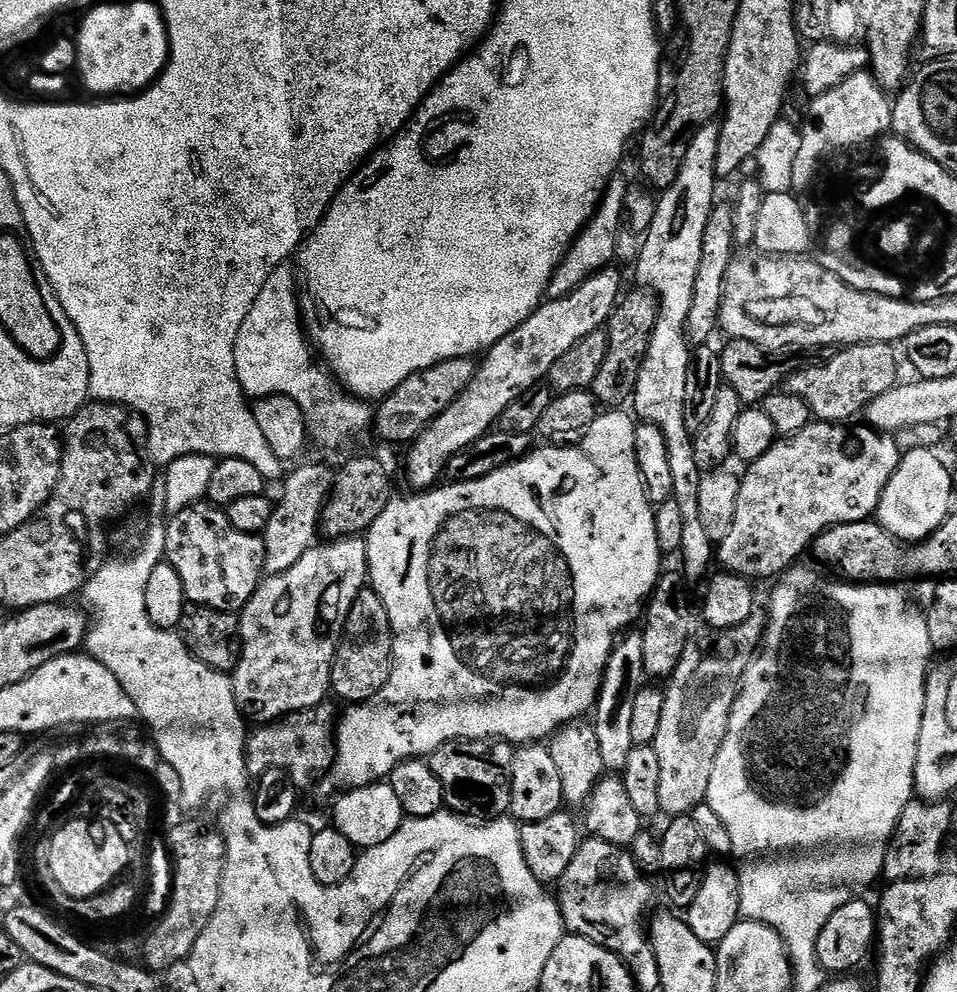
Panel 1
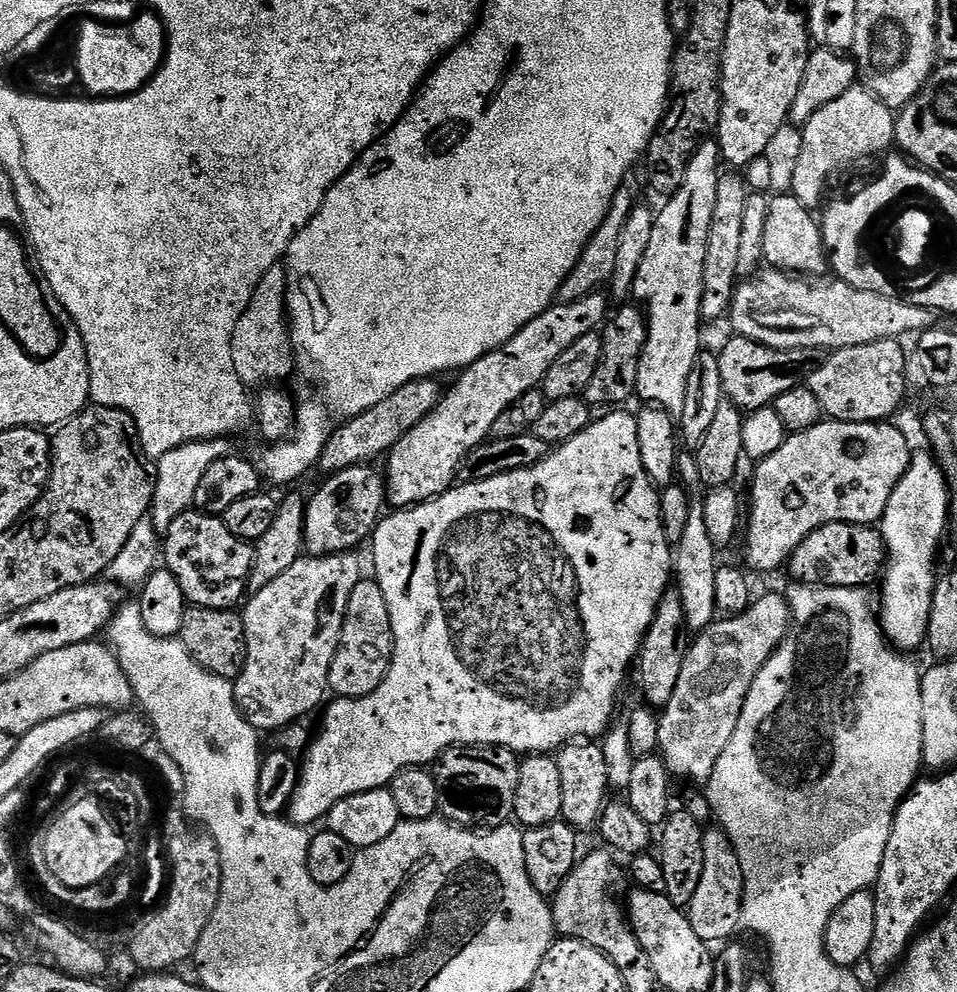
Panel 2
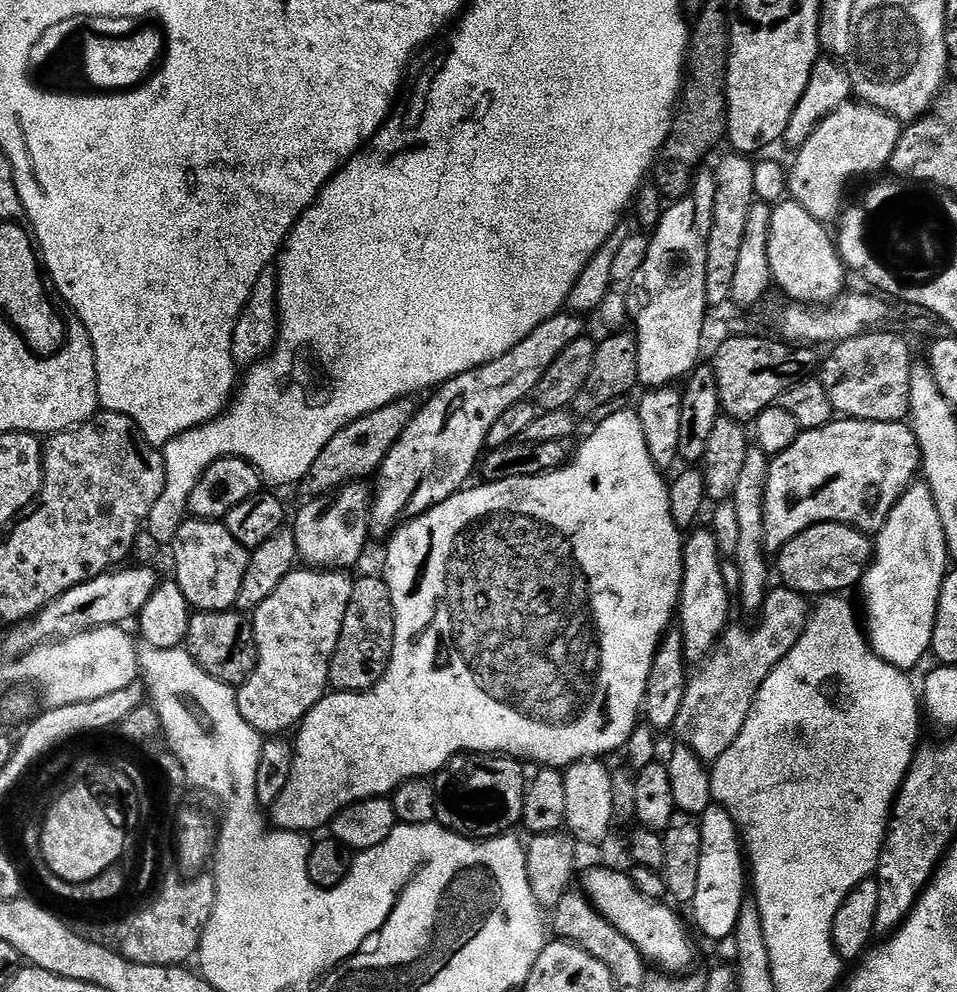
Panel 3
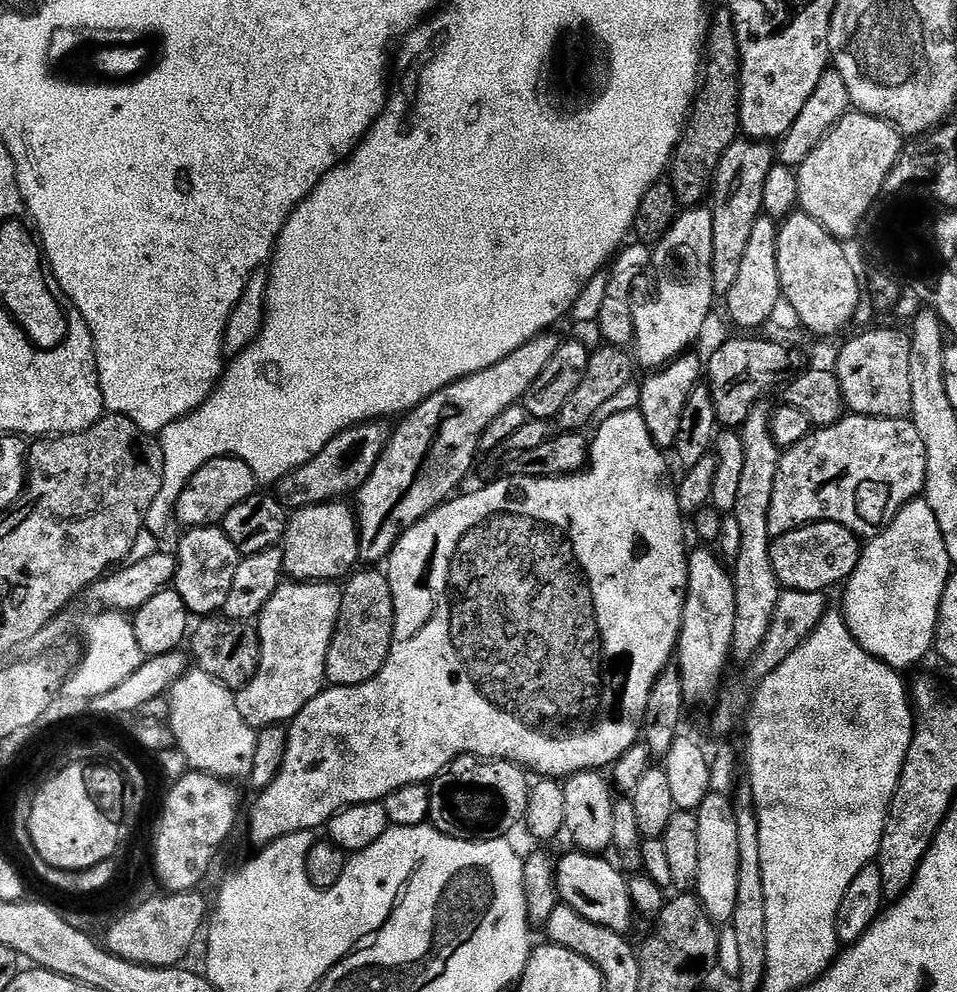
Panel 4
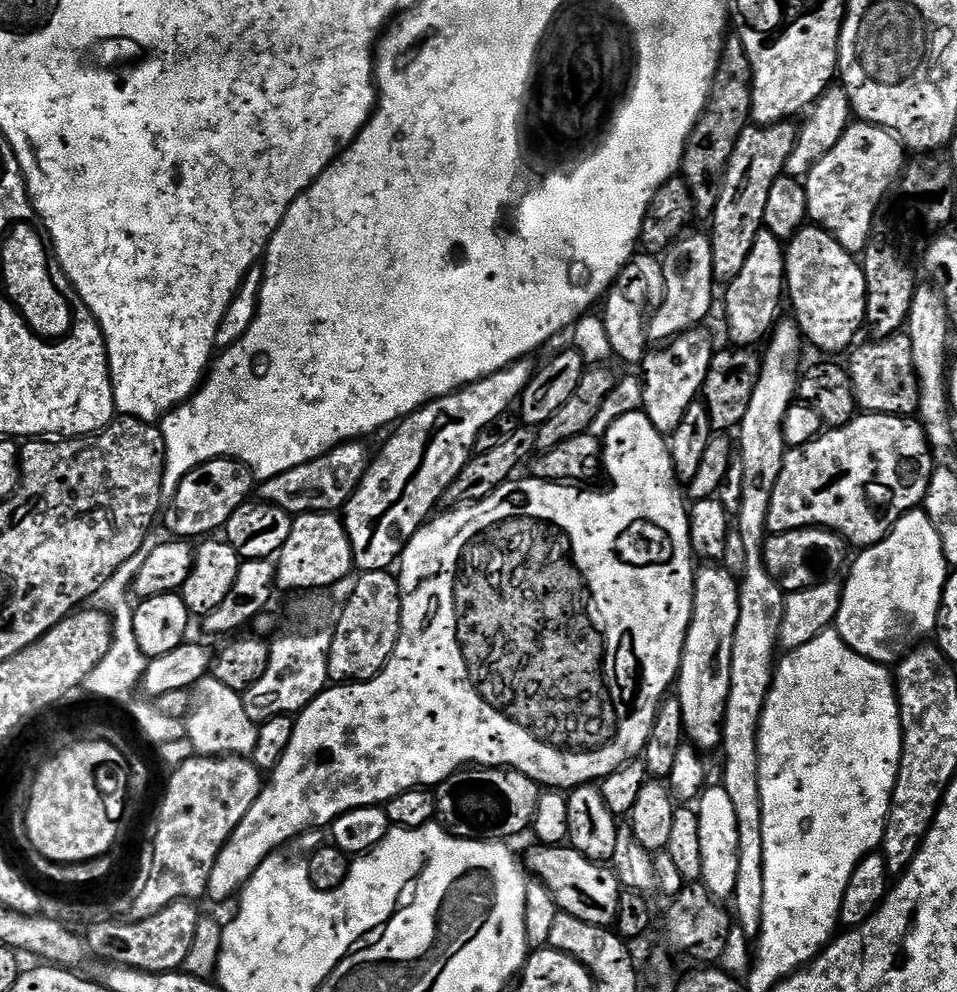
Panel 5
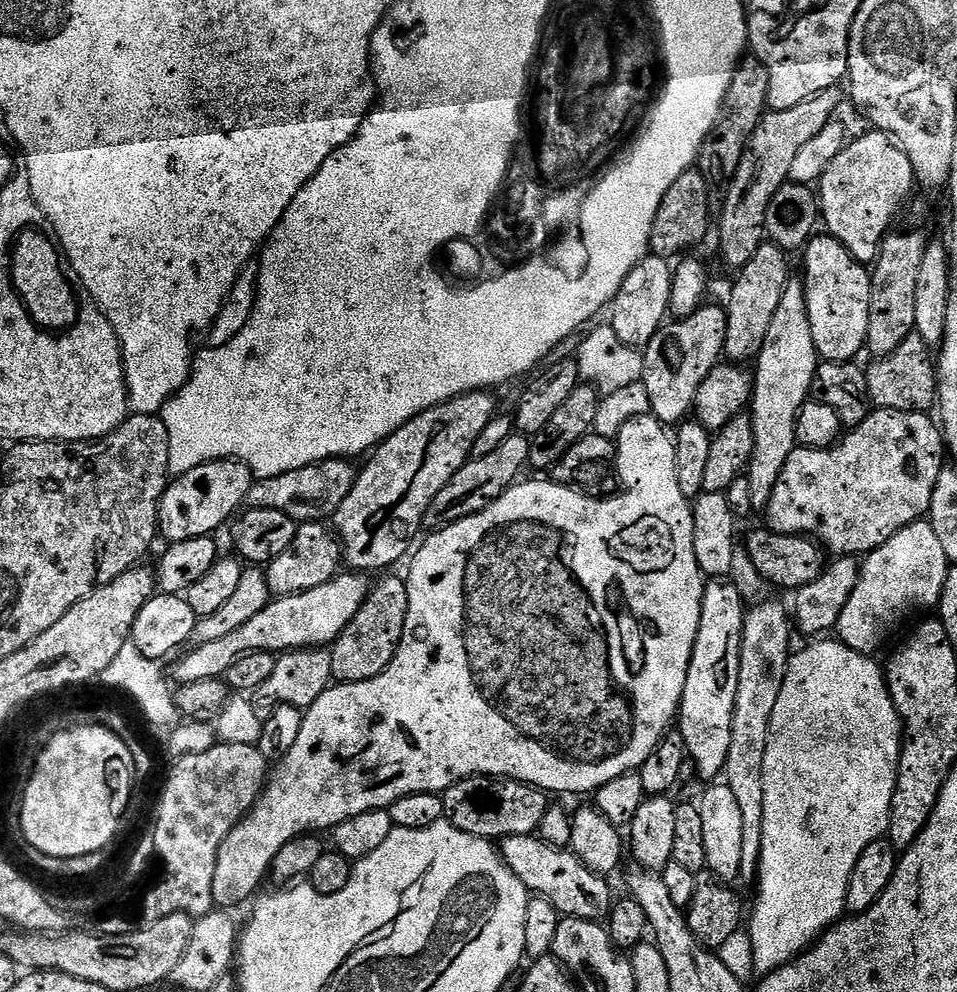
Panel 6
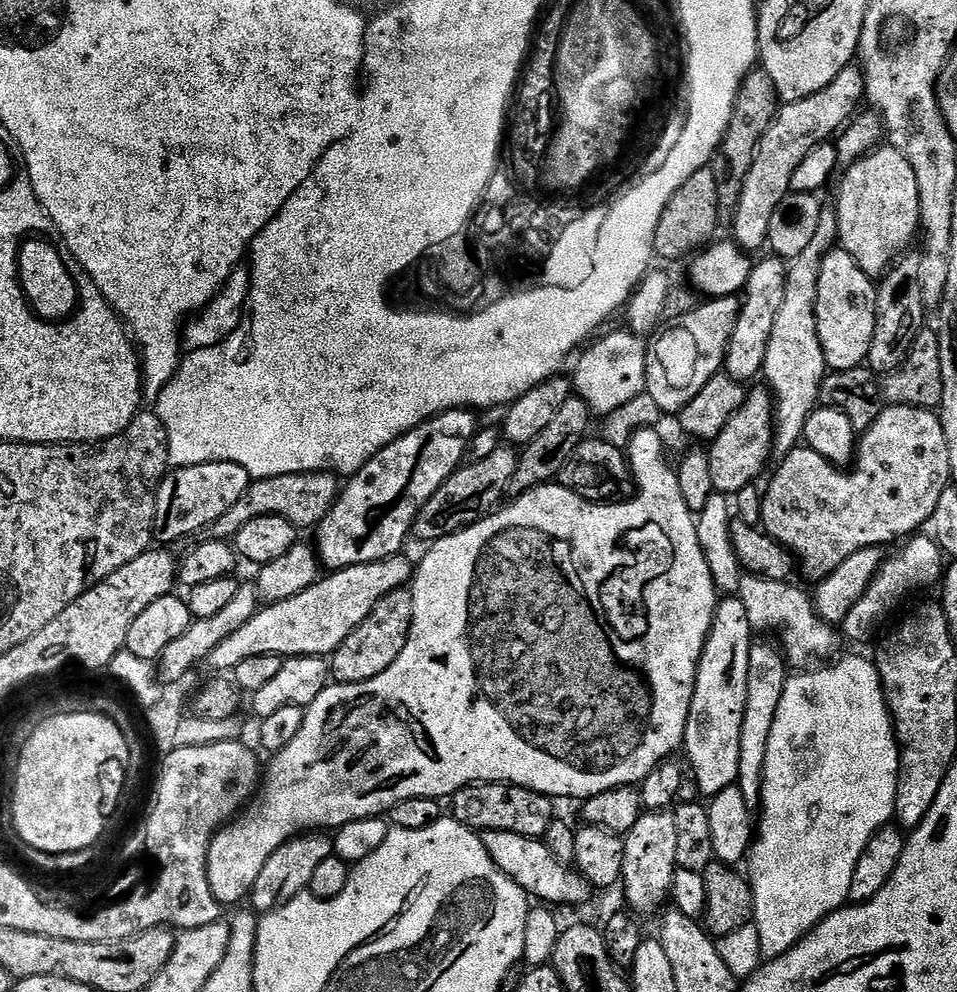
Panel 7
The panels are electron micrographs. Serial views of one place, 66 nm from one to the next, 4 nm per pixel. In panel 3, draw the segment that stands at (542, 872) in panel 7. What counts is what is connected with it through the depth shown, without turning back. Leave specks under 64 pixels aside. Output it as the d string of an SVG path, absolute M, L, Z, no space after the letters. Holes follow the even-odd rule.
M592 868L584 877L582 876L579 877L578 884L589 902L619 932L626 934L626 938L630 938L634 946L638 946L645 960L669 974L684 974L693 967L692 940L688 937L679 914L675 912L677 911L675 907L667 908L669 905L663 900L646 898L646 894L642 894L638 886L634 886L632 877L627 871L619 872L616 868Z

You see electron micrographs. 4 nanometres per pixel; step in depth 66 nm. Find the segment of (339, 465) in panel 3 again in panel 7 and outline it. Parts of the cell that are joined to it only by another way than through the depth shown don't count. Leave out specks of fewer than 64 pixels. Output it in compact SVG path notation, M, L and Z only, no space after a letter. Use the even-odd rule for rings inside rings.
M303 472L302 474L278 474L274 478L252 480L246 494L222 514L210 526L210 536L213 540L231 541L242 530L246 522L262 516L281 516L286 518L297 530L315 529L334 506L337 496L342 491L342 484L331 472Z

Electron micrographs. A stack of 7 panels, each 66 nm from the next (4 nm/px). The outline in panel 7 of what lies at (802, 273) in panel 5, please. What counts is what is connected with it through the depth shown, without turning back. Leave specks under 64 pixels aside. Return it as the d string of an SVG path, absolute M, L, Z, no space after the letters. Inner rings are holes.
M839 246L824 256L818 274L818 298L816 299L816 321L818 322L818 342L822 342L822 354L833 372L850 371L861 367L870 354L870 344L874 339L877 285L873 277L864 273L862 266L850 258L845 248Z

